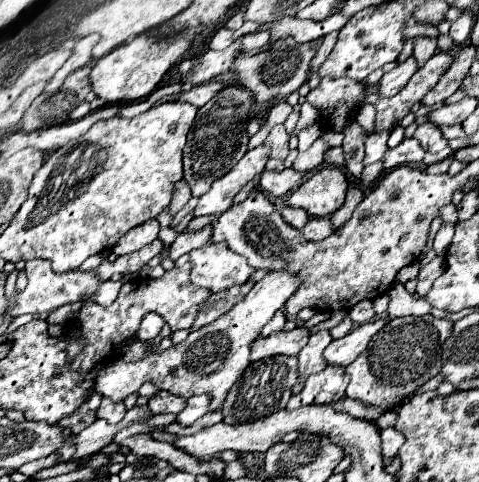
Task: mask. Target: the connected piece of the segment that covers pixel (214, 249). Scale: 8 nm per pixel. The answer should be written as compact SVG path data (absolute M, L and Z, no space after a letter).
M207 243L201 249L193 249L189 255L193 263L193 285L207 287L213 293L233 285L243 285L253 273L249 263L233 253L225 243Z

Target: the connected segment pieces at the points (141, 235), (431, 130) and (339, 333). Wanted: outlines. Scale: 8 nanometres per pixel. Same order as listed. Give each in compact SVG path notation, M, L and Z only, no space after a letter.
M153 219L153 221L147 221L145 225L139 225L137 229L131 229L125 237L121 237L121 241L113 247L113 253L115 255L129 255L133 251L139 251L141 247L153 243L159 235L159 221Z
M423 123L423 125L419 125L413 137L421 143L421 147L423 147L425 151L431 151L431 153L439 153L441 149L447 147L447 139L445 139L443 133L439 131L439 127L433 125L433 123Z
M345 317L339 325L335 325L335 327L331 329L331 335L333 335L333 339L341 339L341 337L345 337L351 329L353 329L353 321L351 321L351 317Z

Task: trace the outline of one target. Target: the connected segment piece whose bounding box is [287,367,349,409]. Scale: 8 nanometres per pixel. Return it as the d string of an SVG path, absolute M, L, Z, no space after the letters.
M325 367L321 373L309 377L299 395L293 395L287 409L297 409L303 405L323 405L335 403L345 397L349 377L343 367Z

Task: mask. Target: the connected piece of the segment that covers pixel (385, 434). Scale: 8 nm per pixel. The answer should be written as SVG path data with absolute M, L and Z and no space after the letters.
M389 427L389 429L381 429L381 441L383 441L383 455L395 457L401 445L405 443L405 435L399 429Z

